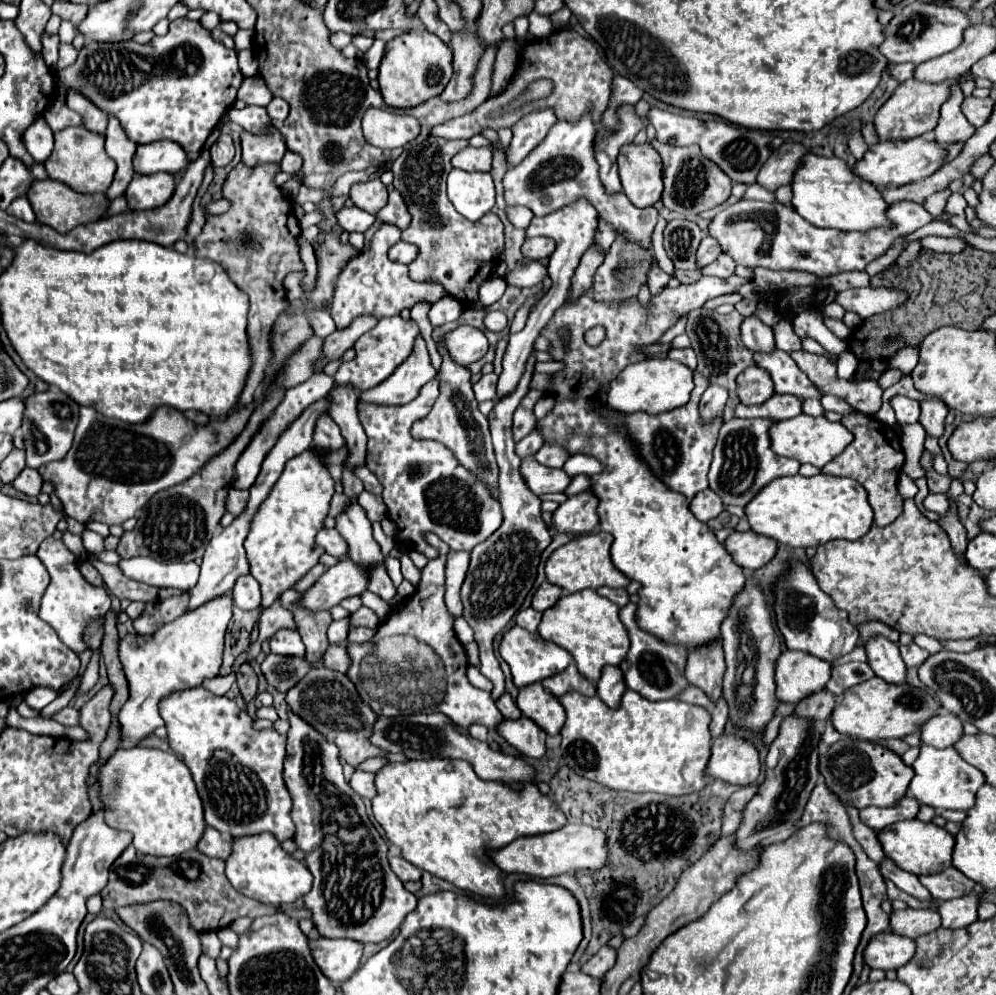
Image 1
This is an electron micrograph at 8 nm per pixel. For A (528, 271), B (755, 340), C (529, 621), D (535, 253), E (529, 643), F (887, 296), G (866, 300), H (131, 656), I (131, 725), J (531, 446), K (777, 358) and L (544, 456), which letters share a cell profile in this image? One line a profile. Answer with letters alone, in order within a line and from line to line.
A
B
C
D
E
F G
H I
J
K
L

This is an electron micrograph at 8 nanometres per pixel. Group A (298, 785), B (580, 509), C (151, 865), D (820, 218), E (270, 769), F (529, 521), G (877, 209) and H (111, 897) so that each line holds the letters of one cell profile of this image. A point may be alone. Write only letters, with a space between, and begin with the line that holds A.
A
B
C H
D G
E
F

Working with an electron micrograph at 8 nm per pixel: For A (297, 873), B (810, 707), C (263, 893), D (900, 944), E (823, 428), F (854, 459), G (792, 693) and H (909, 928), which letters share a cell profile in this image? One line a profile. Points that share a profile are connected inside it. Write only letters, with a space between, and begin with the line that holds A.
A C
B
D
E
F
G
H

